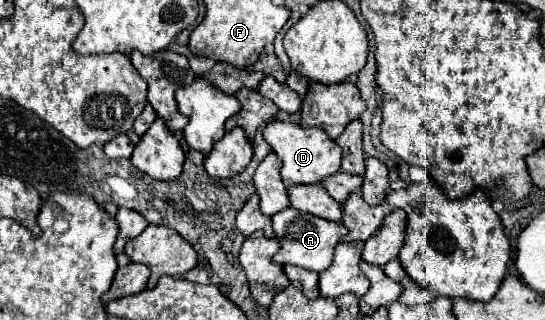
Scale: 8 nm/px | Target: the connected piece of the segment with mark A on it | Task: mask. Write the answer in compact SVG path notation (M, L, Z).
M285 208L277 214L271 216L273 220L273 230L275 230L275 238L279 240L281 248L275 254L275 262L279 264L295 264L301 268L309 268L313 272L323 272L325 268L331 266L333 262L333 250L337 246L337 242L341 240L341 236L345 236L345 226L339 222L329 222L317 216L309 216L301 210L295 208Z

